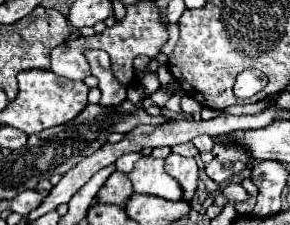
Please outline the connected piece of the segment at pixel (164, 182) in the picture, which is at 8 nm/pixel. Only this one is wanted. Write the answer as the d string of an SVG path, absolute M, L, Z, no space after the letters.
M140 158L134 164L134 170L128 174L128 178L134 186L134 192L154 194L166 200L182 200L180 184L166 174L162 158Z

